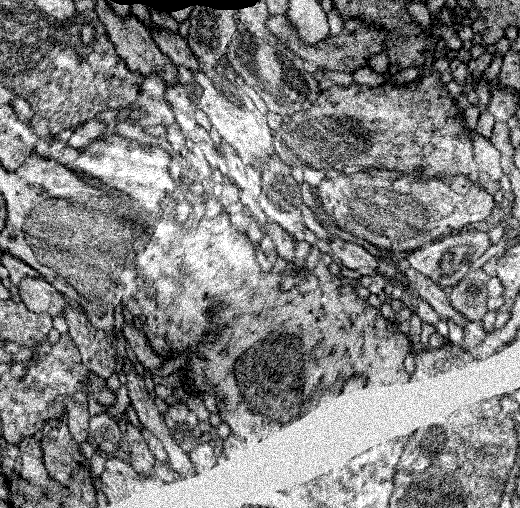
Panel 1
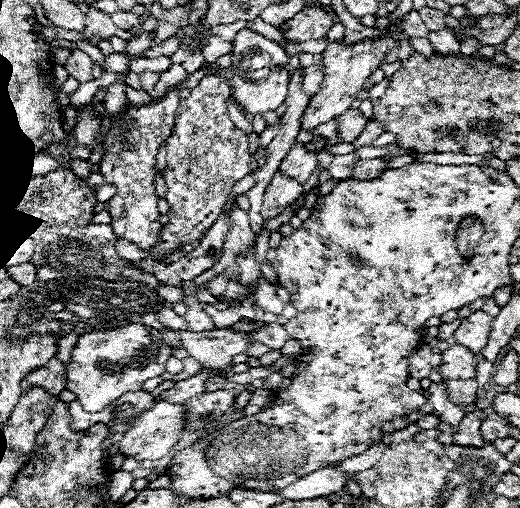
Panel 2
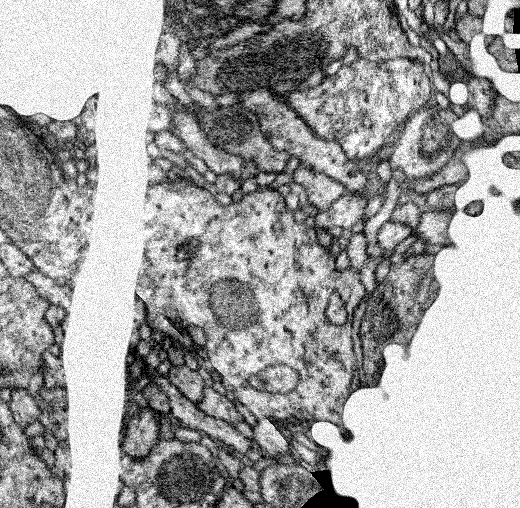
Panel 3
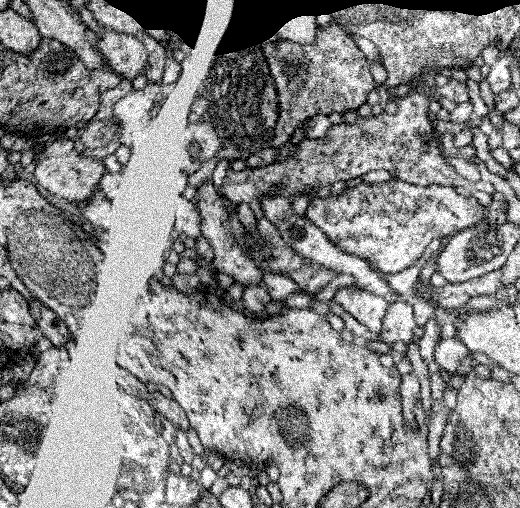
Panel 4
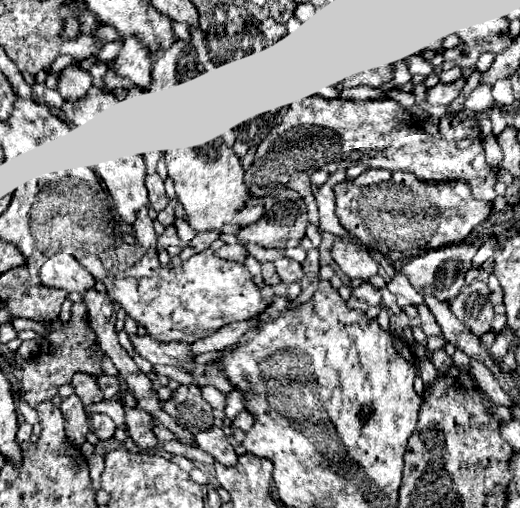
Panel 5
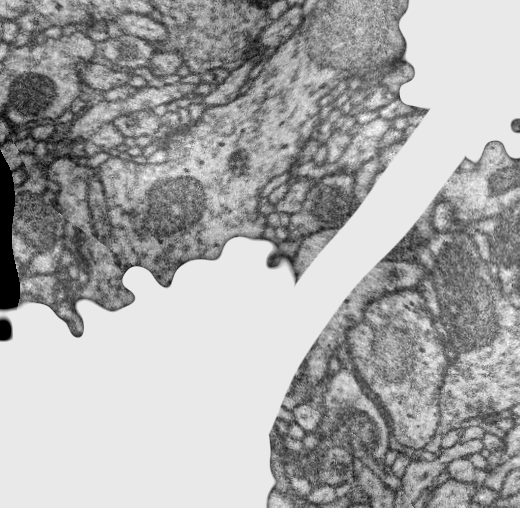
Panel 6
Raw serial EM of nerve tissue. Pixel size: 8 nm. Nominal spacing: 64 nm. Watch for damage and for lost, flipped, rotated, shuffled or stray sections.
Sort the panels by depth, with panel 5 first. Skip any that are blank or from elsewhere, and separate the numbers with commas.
5, 1, 6, 3, 4, 2

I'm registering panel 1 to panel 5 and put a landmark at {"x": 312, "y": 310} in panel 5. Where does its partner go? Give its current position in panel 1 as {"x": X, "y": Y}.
{"x": 309, "y": 296}

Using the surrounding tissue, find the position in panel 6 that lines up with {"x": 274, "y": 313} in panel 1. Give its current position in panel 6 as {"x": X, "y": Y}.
{"x": 221, "y": 204}

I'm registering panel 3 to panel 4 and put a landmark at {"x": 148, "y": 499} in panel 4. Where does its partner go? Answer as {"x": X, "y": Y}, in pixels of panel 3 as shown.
{"x": 34, "y": 388}

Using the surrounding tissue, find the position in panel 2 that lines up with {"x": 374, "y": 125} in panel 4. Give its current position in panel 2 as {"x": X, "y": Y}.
{"x": 106, "y": 171}

